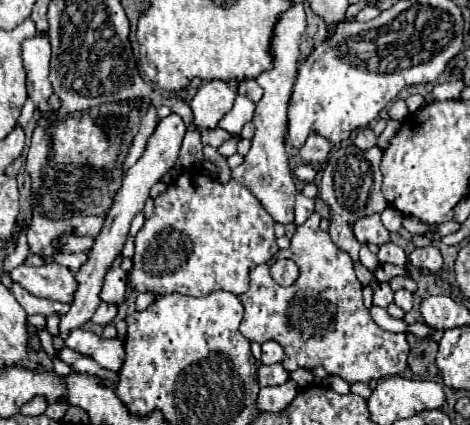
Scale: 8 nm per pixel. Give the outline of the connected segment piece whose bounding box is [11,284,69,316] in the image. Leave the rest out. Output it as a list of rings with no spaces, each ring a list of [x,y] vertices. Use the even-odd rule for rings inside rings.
[[[13,284],[11,286],[11,292],[15,294],[17,302],[25,308],[27,314],[43,314],[43,316],[49,316],[53,312],[57,314],[65,314],[69,310],[67,304],[63,302],[53,302],[53,300],[47,300],[47,298],[37,298],[33,294],[29,294],[25,288],[21,288],[19,284]]]

